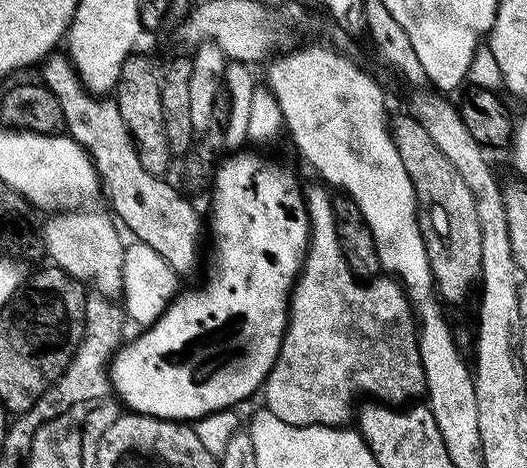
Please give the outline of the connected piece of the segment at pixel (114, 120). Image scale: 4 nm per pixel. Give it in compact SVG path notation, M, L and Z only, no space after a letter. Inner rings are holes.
M66 54L48 55L38 71L43 86L50 89L57 101L61 101L66 134L86 149L87 155L95 162L102 194L107 194L114 218L124 228L127 226L136 240L159 253L176 276L189 274L199 259L199 215L194 205L173 184L166 183L166 178L149 173L149 169L141 165L133 137L129 129L125 129L125 121L121 121L114 98L92 95L80 81Z

